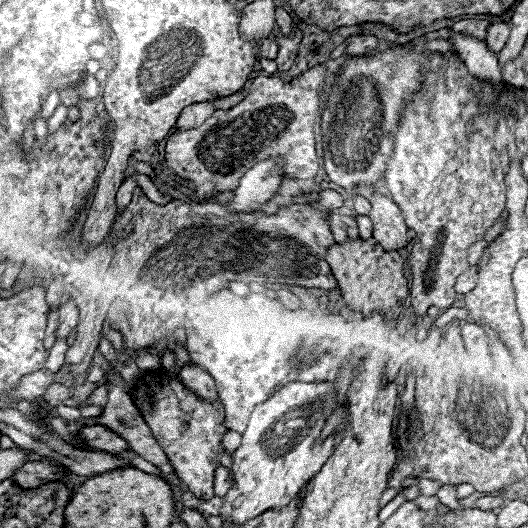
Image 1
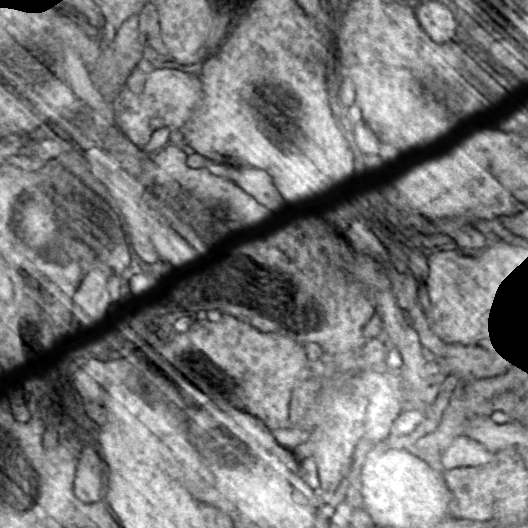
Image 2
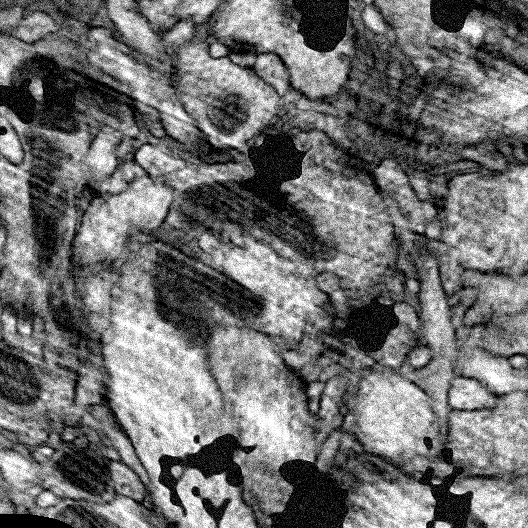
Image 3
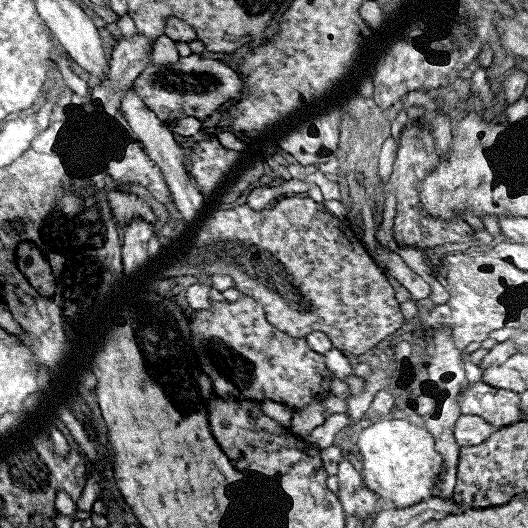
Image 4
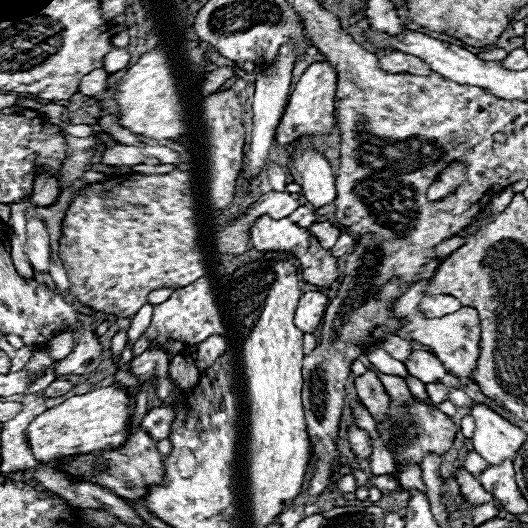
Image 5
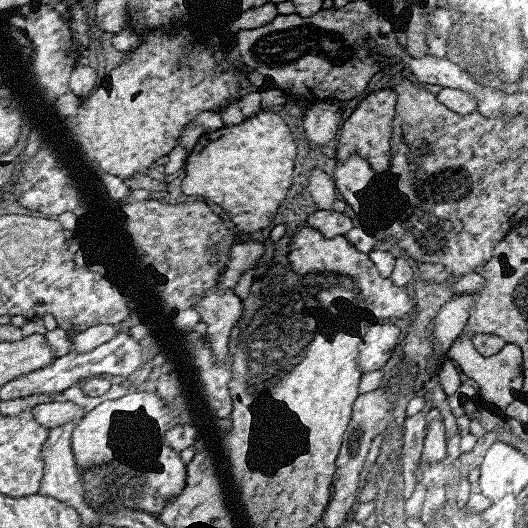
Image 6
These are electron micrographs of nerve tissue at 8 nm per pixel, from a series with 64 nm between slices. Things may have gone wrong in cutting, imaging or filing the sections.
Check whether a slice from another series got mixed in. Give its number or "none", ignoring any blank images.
none

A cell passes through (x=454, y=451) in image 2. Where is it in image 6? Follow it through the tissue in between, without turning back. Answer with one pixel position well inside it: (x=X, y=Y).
(x=51, y=415)

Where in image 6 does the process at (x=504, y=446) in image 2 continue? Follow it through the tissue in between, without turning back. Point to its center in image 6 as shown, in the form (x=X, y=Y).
(x=120, y=357)

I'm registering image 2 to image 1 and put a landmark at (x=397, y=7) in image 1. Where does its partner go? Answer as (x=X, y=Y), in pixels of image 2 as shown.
(x=21, y=119)

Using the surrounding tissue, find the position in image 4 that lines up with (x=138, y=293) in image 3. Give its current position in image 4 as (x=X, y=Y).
(x=122, y=350)

